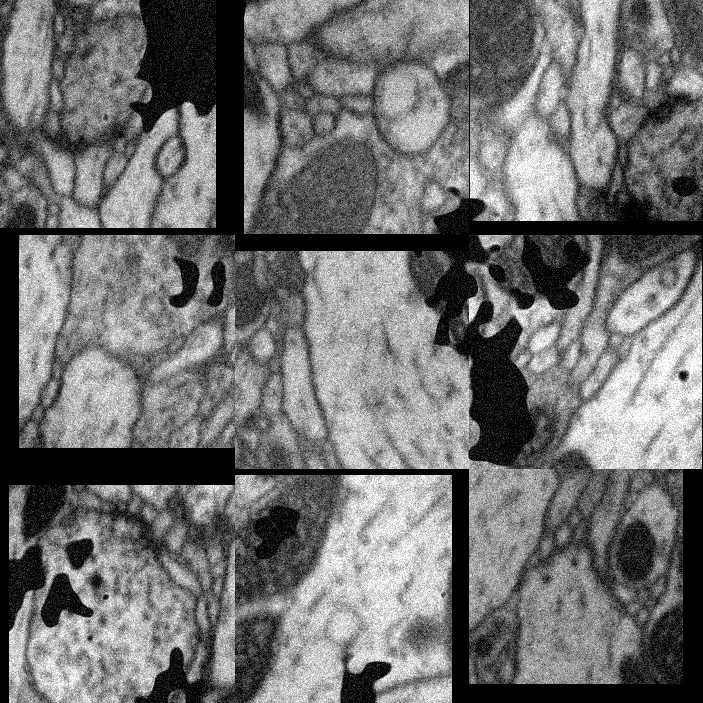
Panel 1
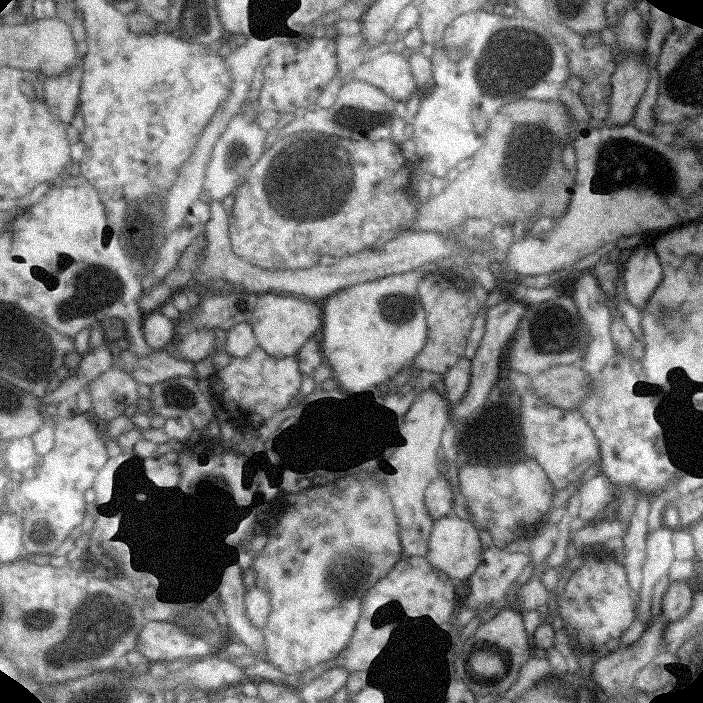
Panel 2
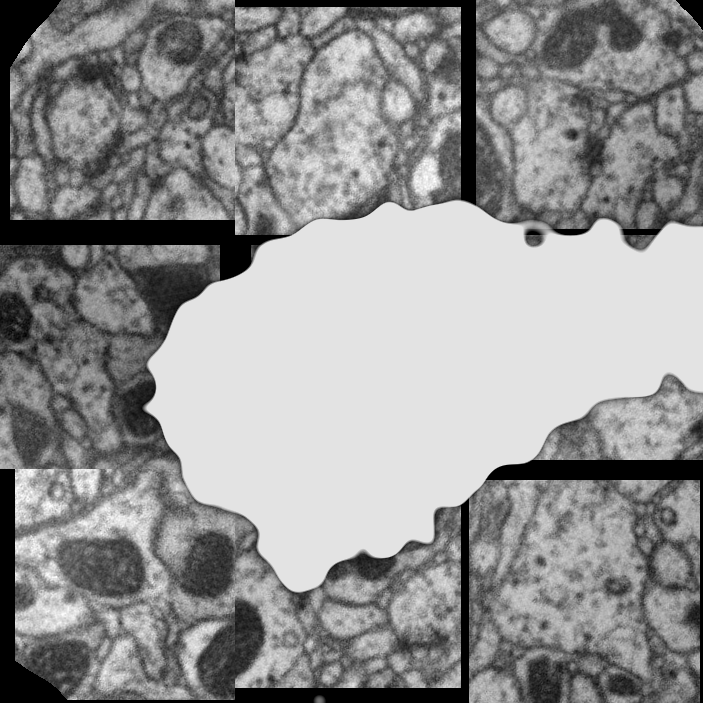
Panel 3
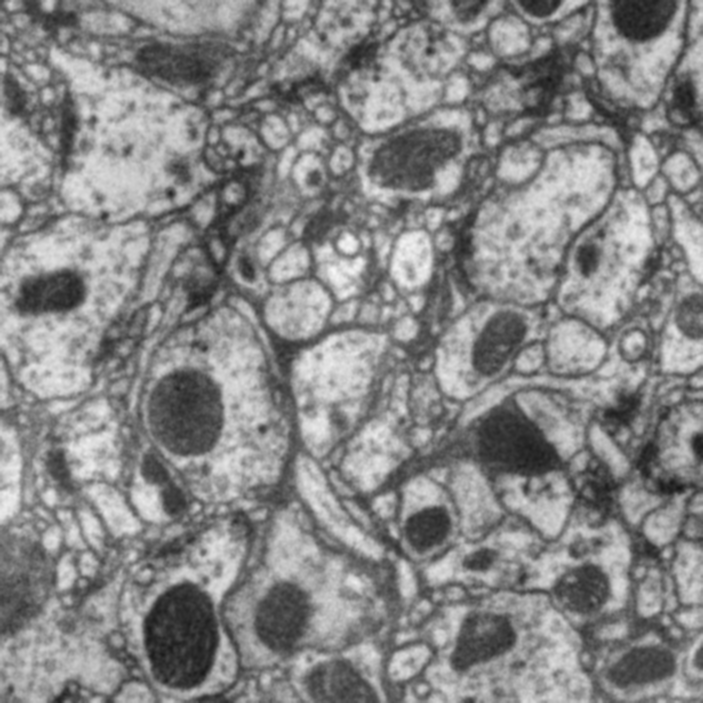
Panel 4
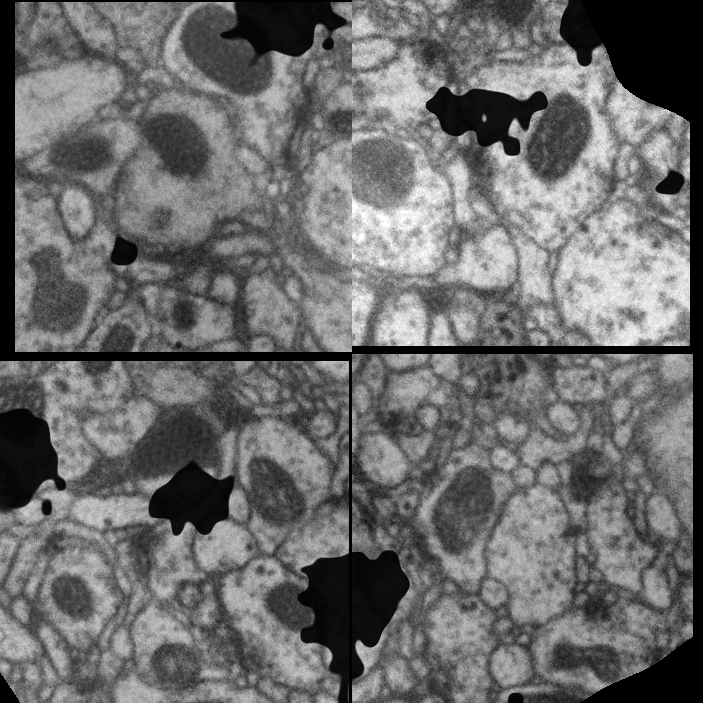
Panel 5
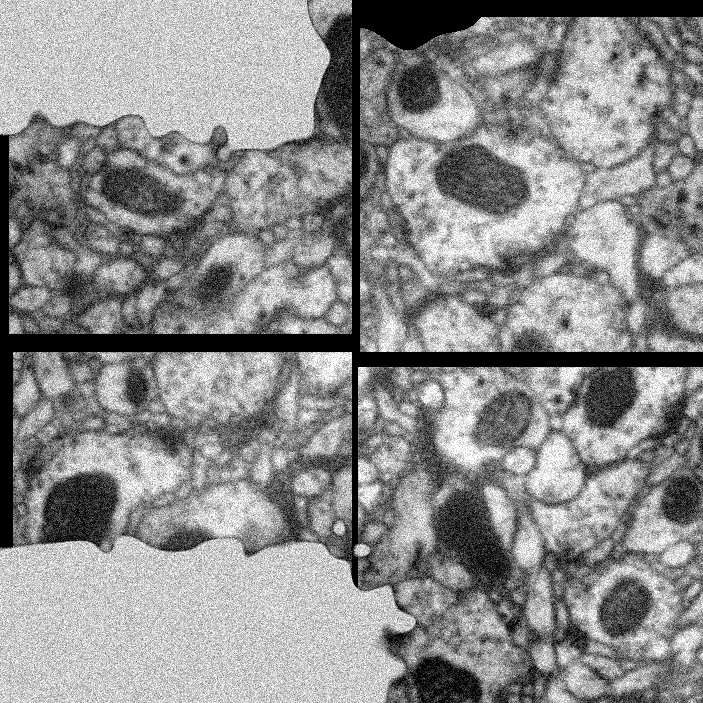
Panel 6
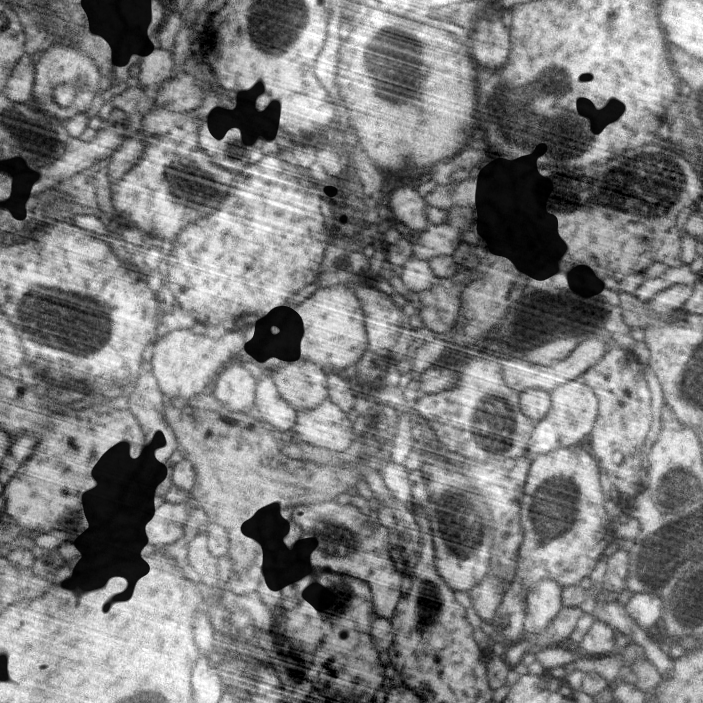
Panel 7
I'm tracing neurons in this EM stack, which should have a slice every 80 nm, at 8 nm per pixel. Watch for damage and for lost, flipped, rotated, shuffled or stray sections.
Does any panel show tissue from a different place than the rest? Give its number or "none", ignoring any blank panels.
1

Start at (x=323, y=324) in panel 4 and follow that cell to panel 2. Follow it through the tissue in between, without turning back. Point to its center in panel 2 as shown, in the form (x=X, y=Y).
(x=282, y=325)

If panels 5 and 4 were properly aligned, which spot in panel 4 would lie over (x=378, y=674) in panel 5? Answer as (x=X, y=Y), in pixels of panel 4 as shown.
(x=591, y=136)

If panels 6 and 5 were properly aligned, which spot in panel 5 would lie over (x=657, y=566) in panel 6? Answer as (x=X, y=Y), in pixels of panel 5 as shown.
(x=113, y=633)

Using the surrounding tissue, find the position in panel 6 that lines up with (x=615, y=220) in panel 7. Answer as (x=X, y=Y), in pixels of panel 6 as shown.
(x=450, y=647)

